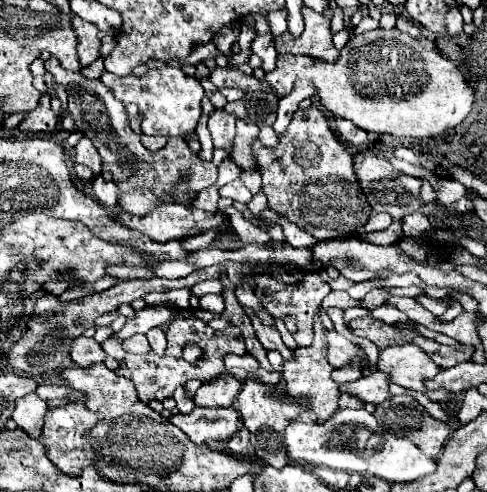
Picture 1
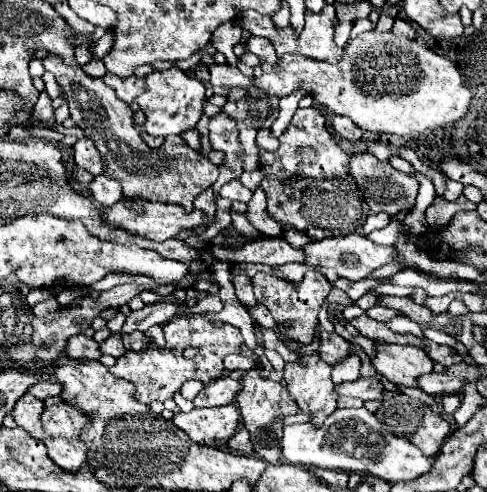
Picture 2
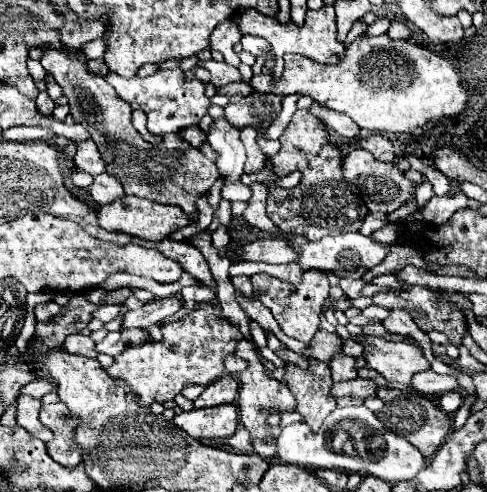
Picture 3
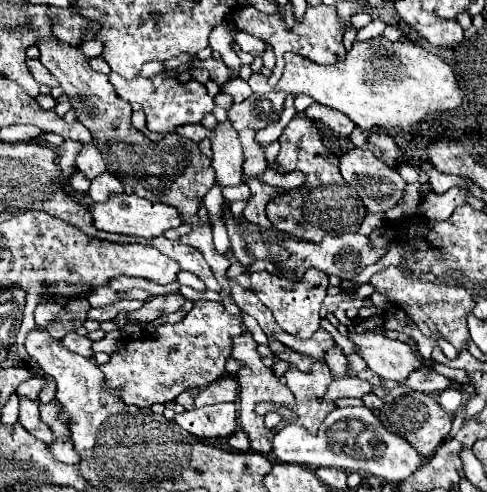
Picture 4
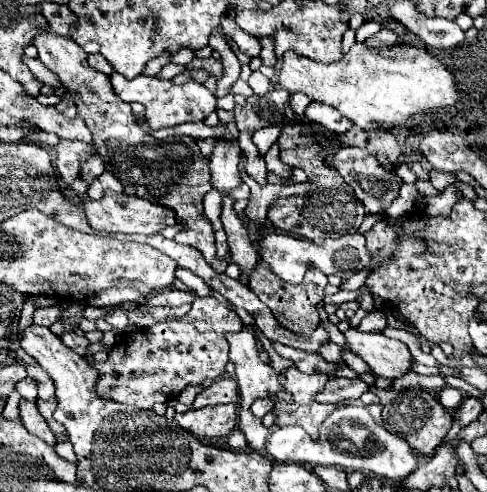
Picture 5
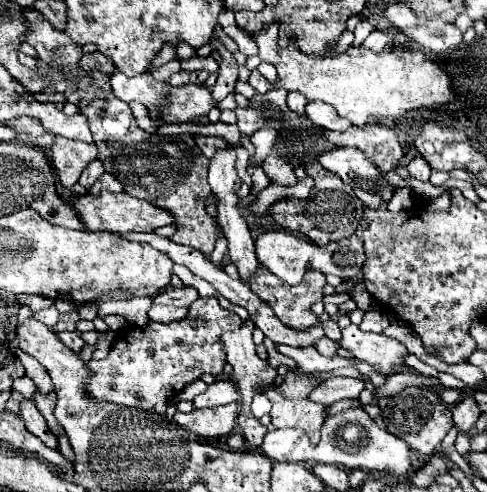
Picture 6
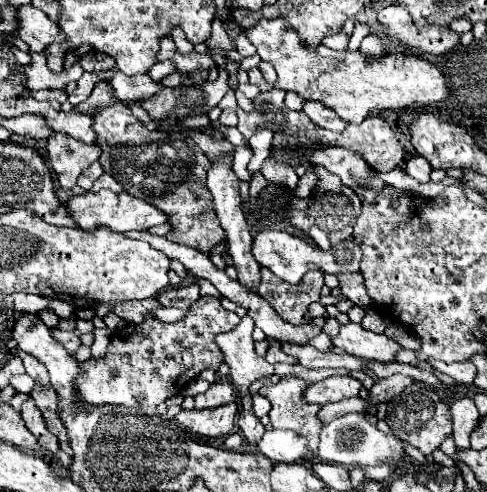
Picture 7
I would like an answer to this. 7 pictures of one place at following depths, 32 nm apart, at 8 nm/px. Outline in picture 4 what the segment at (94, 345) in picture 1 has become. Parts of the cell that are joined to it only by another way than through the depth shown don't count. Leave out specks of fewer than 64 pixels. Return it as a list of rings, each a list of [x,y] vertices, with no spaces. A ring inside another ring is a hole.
[[[72,332],[68,334],[64,340],[62,340],[64,348],[68,348],[70,352],[76,352],[80,356],[86,356],[86,358],[94,358],[94,350],[92,350],[92,340],[84,334],[78,334],[78,332]]]

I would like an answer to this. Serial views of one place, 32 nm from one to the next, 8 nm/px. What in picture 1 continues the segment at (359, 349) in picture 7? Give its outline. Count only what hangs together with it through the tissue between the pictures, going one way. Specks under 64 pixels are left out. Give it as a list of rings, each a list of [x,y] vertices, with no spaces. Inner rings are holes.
[[[404,344],[404,346],[380,350],[378,370],[390,374],[394,384],[398,386],[424,392],[432,402],[444,404],[452,398],[452,392],[448,392],[446,388],[440,388],[440,390],[426,388],[424,382],[434,378],[440,372],[440,366],[418,346]]]

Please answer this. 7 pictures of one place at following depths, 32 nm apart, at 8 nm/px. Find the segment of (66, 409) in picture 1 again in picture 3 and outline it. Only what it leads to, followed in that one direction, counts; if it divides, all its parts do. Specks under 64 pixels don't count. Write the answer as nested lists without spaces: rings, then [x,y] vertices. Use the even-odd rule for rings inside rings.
[[[62,402],[42,406],[40,422],[54,432],[54,438],[46,442],[48,454],[54,462],[62,466],[78,466],[82,462],[82,448],[74,440],[74,430],[78,428],[80,420],[68,416],[68,410]],[[56,418],[56,420],[54,420]]]

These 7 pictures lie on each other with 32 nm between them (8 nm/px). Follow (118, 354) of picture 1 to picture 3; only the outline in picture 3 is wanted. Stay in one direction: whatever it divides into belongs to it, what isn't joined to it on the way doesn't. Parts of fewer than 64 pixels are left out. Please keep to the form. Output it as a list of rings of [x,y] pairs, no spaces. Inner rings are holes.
[[[110,332],[104,340],[96,343],[96,351],[102,354],[110,354],[110,356],[118,356],[124,352],[124,342],[120,338],[120,332]]]

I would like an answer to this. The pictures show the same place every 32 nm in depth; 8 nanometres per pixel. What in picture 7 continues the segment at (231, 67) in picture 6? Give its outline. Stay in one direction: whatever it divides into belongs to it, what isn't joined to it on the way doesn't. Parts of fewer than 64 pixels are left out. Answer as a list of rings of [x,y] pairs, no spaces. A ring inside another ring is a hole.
[[[220,68],[220,76],[216,78],[216,82],[204,82],[204,84],[198,84],[198,88],[208,96],[206,98],[206,104],[208,104],[208,110],[218,106],[218,102],[224,98],[226,92],[230,92],[230,84],[228,84],[228,70],[226,68]]]

